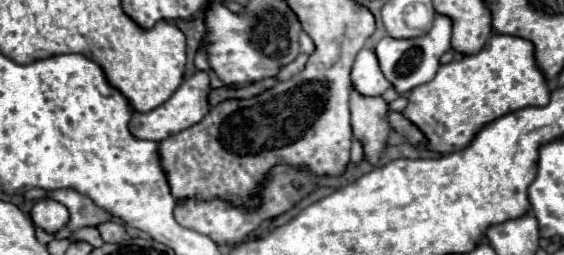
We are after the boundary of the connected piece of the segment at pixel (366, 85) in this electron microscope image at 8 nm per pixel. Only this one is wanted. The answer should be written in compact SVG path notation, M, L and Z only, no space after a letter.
M363 48L351 70L351 86L361 96L381 96L391 84L383 78L379 62L371 48Z

